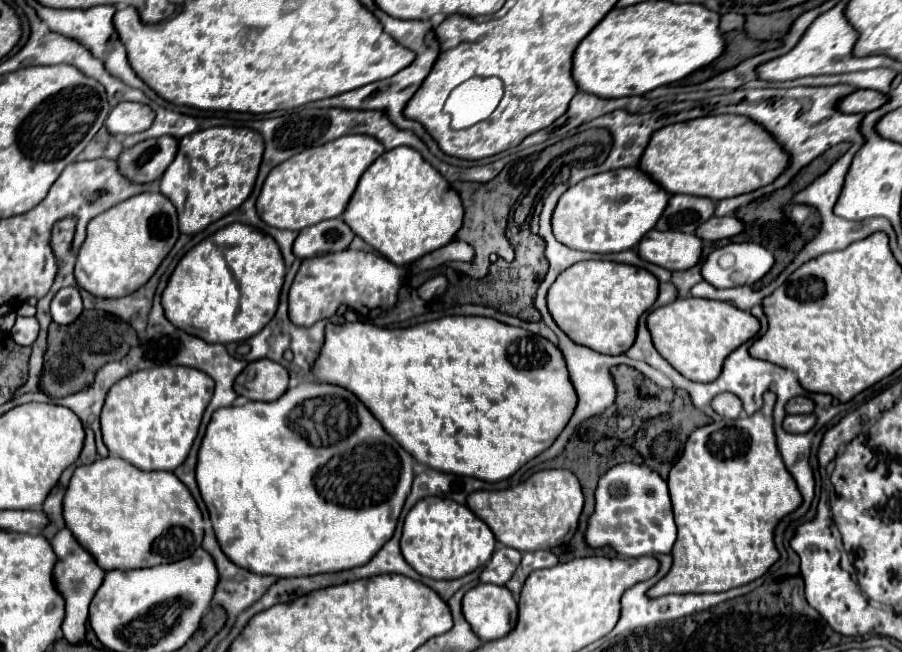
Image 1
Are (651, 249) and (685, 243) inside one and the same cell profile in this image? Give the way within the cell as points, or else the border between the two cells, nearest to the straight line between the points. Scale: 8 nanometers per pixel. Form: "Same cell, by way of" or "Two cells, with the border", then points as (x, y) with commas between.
Same cell, by way of (655, 244), (668, 237)

